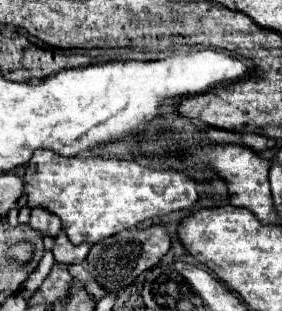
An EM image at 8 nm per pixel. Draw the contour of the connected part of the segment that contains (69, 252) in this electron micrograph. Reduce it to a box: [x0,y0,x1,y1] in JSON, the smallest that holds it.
[52,230,90,264]

